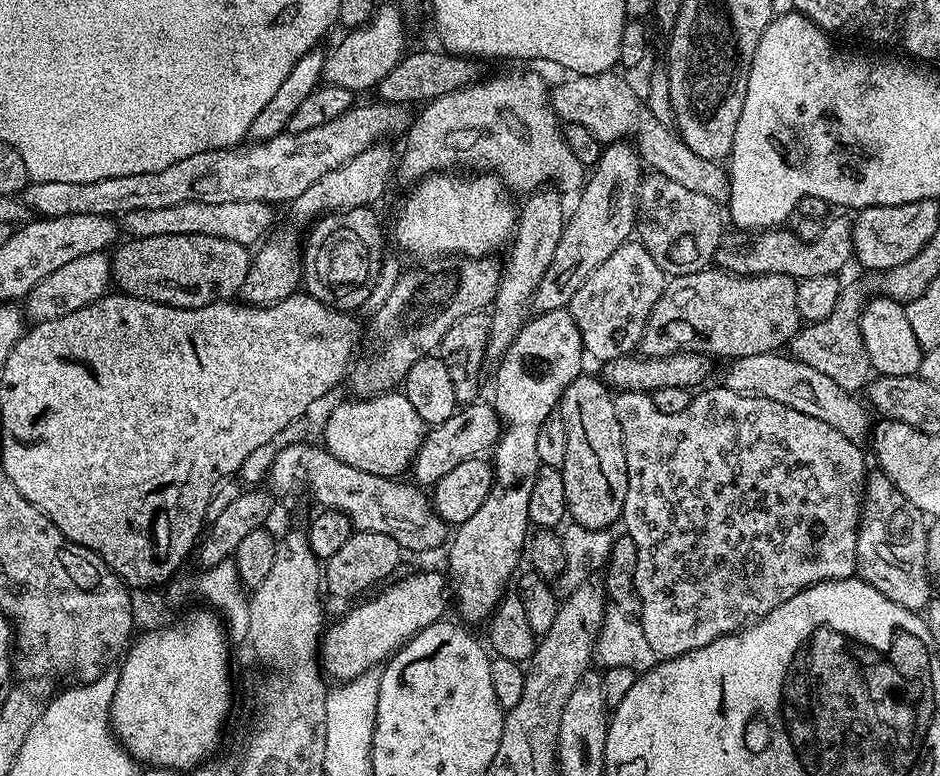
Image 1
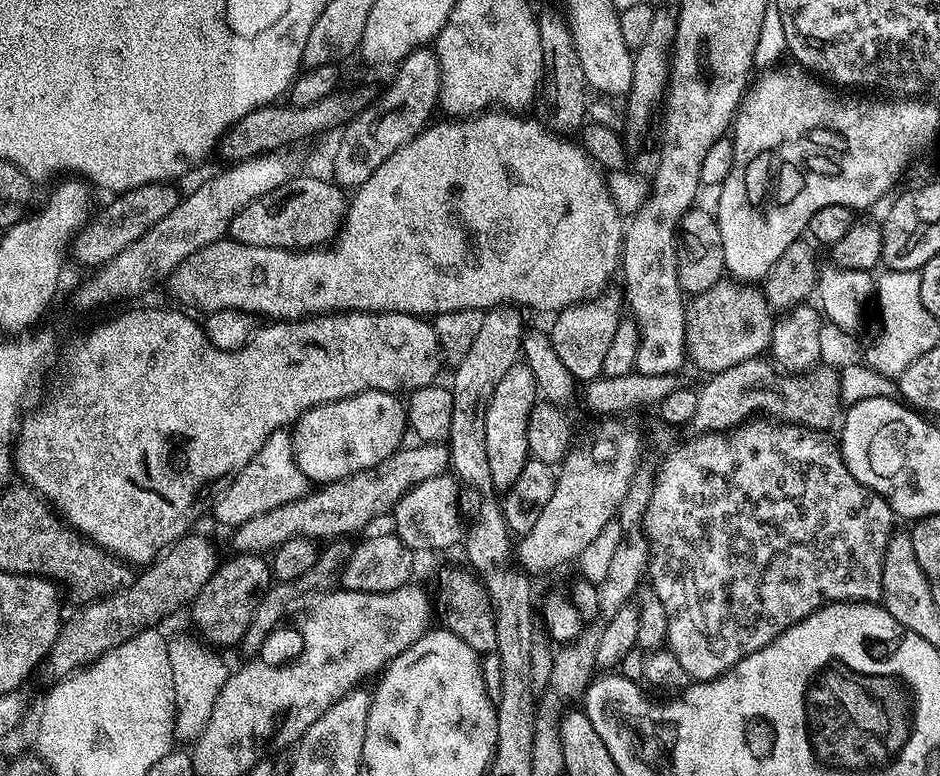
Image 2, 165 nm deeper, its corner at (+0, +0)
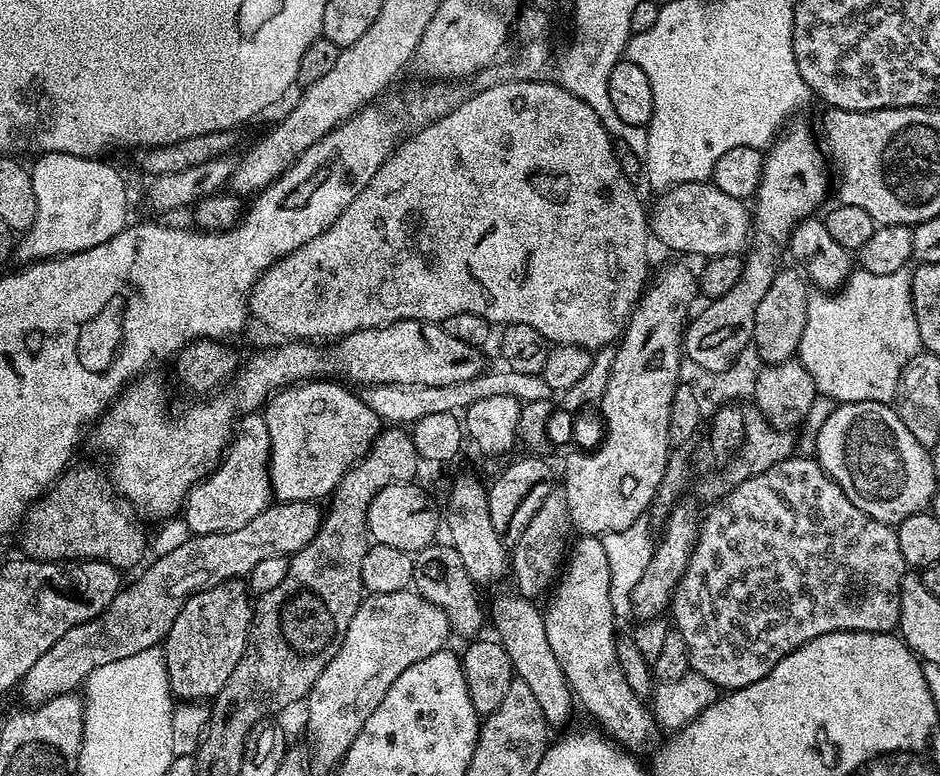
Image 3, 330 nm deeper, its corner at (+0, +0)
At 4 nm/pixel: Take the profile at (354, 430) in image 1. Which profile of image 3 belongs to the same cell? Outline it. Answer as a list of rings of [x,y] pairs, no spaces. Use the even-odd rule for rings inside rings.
[[[301,382],[281,388],[267,401],[262,415],[270,438],[268,475],[272,478],[272,494],[277,501],[323,501],[331,497],[340,480],[368,452],[382,431],[382,419],[359,395],[347,392],[338,384]]]

